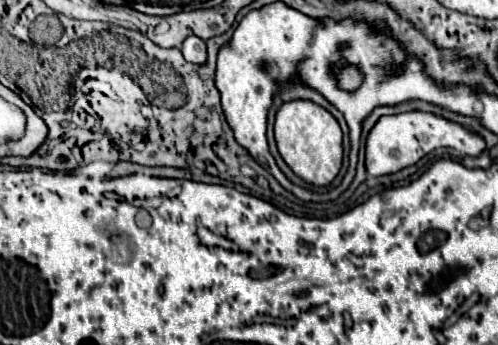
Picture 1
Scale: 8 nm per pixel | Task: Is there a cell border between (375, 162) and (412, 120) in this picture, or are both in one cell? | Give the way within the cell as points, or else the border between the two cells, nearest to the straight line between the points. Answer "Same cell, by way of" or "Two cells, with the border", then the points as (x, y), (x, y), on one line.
Same cell, by way of (403, 122)

